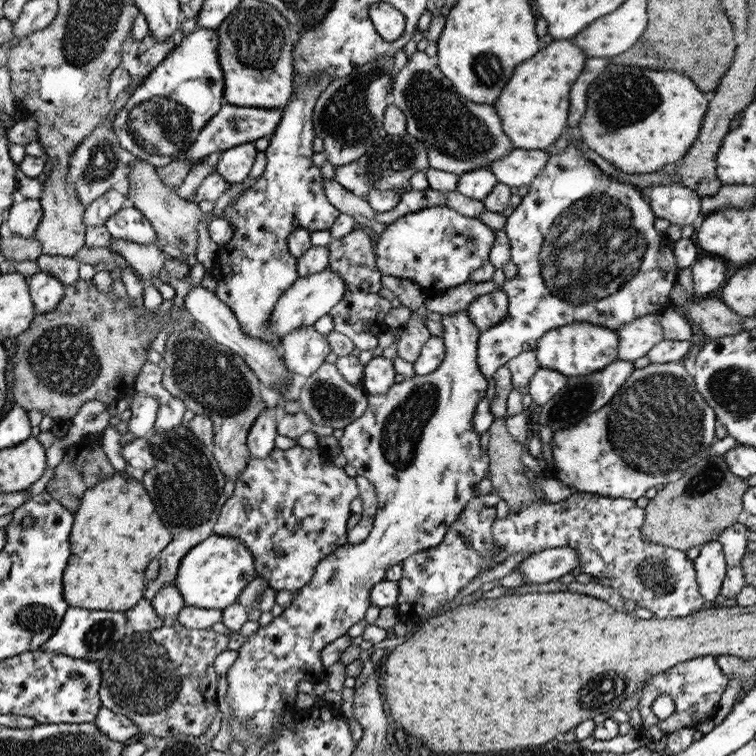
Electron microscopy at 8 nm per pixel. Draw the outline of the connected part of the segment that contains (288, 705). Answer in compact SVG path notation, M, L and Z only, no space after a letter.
M467 309L442 316L441 323L445 357L440 366L433 373L414 375L394 383L386 394L369 395L366 410L344 428L344 436L340 439L342 454L348 464L357 470L354 480L363 503L362 514L374 517L366 540L358 545L347 542L326 556L315 569L311 581L294 593L290 607L274 617L269 625L246 637L237 650L236 661L228 668L228 689L224 700L229 706L229 725L238 719L246 724L250 734L265 736L262 749L285 725L278 721L278 717L286 710L296 711L299 693L296 684L302 680L312 683L325 680L326 668L322 666L320 651L337 638L346 636L349 628L365 618L366 611L371 607L371 588L386 579L385 572L392 566L401 564L412 554L436 548L462 509L470 500L480 496L478 484L488 477L489 458L480 445L481 436L472 428L476 406L488 390L488 381L477 363L480 332L475 322L470 320Z

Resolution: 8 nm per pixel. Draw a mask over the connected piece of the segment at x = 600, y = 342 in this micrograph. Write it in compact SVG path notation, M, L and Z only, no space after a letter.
M575 322L549 330L538 341L535 353L540 367L557 370L566 377L584 376L606 368L618 359L619 336L617 331L602 328L589 322Z

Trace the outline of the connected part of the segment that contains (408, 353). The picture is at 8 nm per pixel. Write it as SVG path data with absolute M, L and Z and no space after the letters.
M425 305L420 306L416 310L412 310L412 315L407 324L404 324L405 331L397 342L395 348L396 353L400 358L406 362L413 362L419 357L421 348L424 343L431 337L425 322L427 320L428 312Z

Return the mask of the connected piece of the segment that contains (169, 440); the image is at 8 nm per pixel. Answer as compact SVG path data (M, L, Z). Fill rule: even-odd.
M180 424L160 434L151 432L148 442L156 458L156 467L145 474L141 483L152 496L157 512L162 516L162 524L172 535L172 540L158 558L158 576L145 589L144 598L151 601L160 587L175 580L186 554L214 533L214 525L227 498L226 480L221 468L216 464L212 452L206 452L206 444L190 428Z

